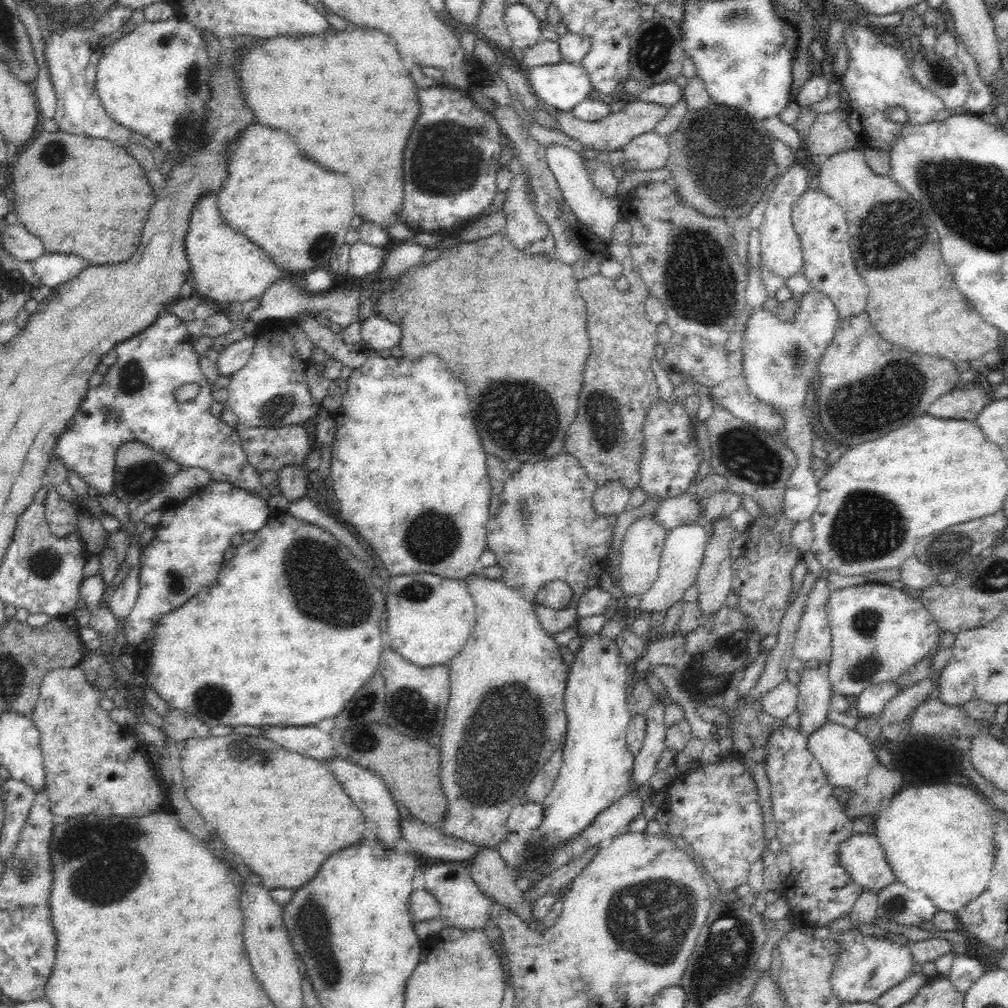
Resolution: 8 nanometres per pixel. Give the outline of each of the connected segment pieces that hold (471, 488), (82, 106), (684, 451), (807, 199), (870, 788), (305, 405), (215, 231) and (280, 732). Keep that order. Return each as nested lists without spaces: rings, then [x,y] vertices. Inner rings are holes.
[[[370,349],[368,360],[360,368],[354,368],[352,374],[347,378],[346,392],[343,394],[339,407],[339,412],[332,413],[335,429],[334,438],[329,444],[332,454],[329,475],[332,477],[333,490],[340,503],[340,518],[352,524],[356,532],[368,540],[368,544],[374,548],[376,556],[384,562],[384,568],[392,576],[427,572],[450,579],[465,579],[476,572],[480,568],[478,558],[487,550],[488,520],[490,520],[488,507],[493,492],[486,466],[488,453],[482,448],[474,418],[470,414],[470,402],[466,396],[466,388],[458,380],[458,376],[454,376],[450,368],[446,366],[446,362],[434,352],[428,352],[420,356],[418,360],[408,360],[404,356],[399,358],[392,355],[378,356],[373,349]]]
[[[114,4],[107,13],[92,27],[84,25],[75,29],[52,31],[47,29],[44,38],[44,55],[50,69],[50,77],[58,95],[57,108],[54,116],[59,130],[72,135],[86,135],[92,138],[109,140],[112,144],[126,149],[132,142],[132,133],[126,127],[114,122],[106,114],[105,108],[95,89],[95,72],[102,48],[108,40],[116,37],[120,26],[130,21],[132,10]]]
[[[662,401],[649,413],[644,424],[644,445],[646,450],[640,460],[640,485],[647,490],[648,495],[675,497],[692,491],[689,486],[698,470],[701,452],[694,441],[690,441],[688,431],[688,416],[684,404],[667,404]]]
[[[808,187],[793,204],[792,222],[801,242],[802,275],[810,281],[822,295],[830,298],[836,307],[839,318],[852,318],[867,310],[869,288],[858,275],[847,233],[847,218],[844,209],[819,187]]]
[[[827,720],[821,727],[815,728],[807,740],[807,748],[826,774],[826,779],[833,787],[850,788],[853,800],[845,808],[850,818],[869,815],[873,821],[877,814],[888,808],[894,793],[900,788],[903,777],[893,772],[892,766],[880,766],[876,759],[878,745],[870,743],[854,729],[848,729],[842,724],[831,723]]]
[[[269,319],[256,324],[258,338],[244,368],[230,375],[229,398],[224,407],[238,417],[245,428],[303,424],[320,410],[310,395],[306,370],[312,363],[314,343],[298,324],[289,319]]]
[[[212,191],[204,193],[194,203],[184,239],[184,250],[193,275],[191,285],[197,296],[216,302],[244,303],[260,298],[274,280],[292,276],[292,273],[278,269],[258,246],[246,238],[240,238],[236,230],[226,226],[216,206],[216,194]]]
[[[262,725],[259,726],[259,730],[264,738],[282,746],[290,753],[297,753],[320,762],[339,756],[333,749],[330,733],[320,731],[316,725],[305,727]]]

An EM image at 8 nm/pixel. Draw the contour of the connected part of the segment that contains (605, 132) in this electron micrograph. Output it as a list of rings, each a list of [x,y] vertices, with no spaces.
[[[631,97],[625,102],[618,112],[608,113],[602,120],[594,122],[582,122],[571,116],[569,111],[561,111],[557,114],[558,130],[574,138],[584,145],[586,149],[594,149],[602,152],[603,157],[607,152],[620,149],[628,144],[636,136],[654,131],[654,128],[668,116],[668,107],[653,102],[646,102],[636,97]]]

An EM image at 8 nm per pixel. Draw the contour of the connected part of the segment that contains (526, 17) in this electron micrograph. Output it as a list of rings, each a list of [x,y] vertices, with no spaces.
[[[508,3],[503,19],[518,51],[542,39],[537,17],[523,3]]]

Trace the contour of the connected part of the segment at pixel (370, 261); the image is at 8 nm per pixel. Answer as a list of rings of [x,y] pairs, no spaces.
[[[364,241],[349,245],[348,272],[356,278],[372,275],[381,268],[386,252],[383,247],[375,247]]]

